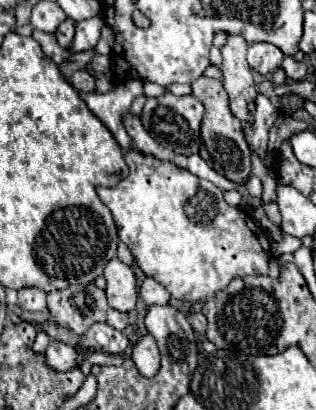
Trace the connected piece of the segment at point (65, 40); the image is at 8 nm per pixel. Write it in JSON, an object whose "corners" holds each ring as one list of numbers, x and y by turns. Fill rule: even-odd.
{"corners":[[66,18,64,24,60,24,56,30,56,40,60,46,70,46,72,38,74,38,74,20]]}

